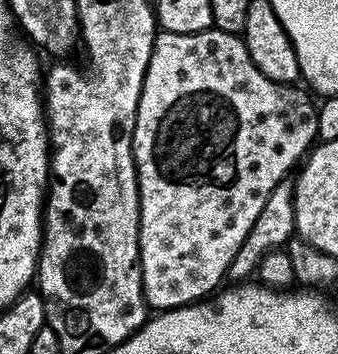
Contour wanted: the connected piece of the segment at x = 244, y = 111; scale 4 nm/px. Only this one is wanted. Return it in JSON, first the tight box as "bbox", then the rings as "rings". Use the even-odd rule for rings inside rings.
{"bbox":[134,26,318,312],"rings":[[[213,26],[196,34],[159,31],[155,35],[152,58],[144,74],[144,86],[140,94],[134,127],[134,165],[138,171],[140,202],[138,253],[147,309],[167,312],[173,308],[182,308],[185,304],[197,304],[199,300],[209,297],[223,283],[222,279],[224,281],[227,279],[232,258],[236,258],[240,246],[244,246],[244,238],[248,238],[248,230],[256,226],[256,218],[260,218],[260,210],[264,210],[264,202],[268,202],[268,194],[272,194],[274,187],[291,175],[290,171],[291,173],[295,171],[296,165],[311,151],[315,143],[318,134],[318,109],[315,101],[310,101],[311,93],[305,87],[302,87],[303,89],[298,87],[294,84],[277,84],[272,82],[272,78],[260,74],[256,62],[252,62],[248,54],[246,42],[241,35],[225,32]]]}

